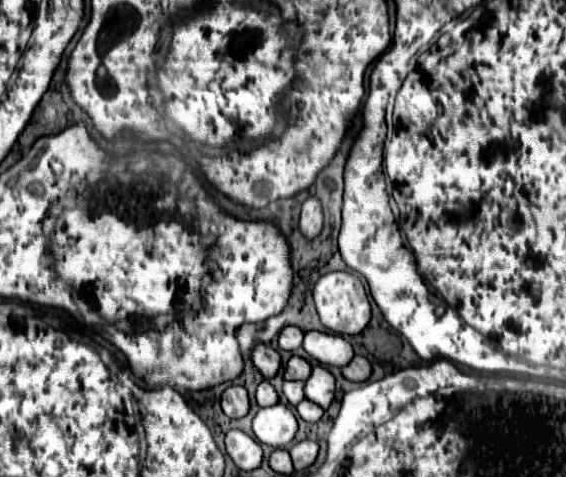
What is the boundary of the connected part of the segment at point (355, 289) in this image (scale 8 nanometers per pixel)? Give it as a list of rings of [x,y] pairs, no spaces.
[[[345,271],[323,275],[313,289],[313,301],[321,317],[321,323],[337,335],[357,335],[371,321],[371,305],[369,305],[365,287],[357,275],[351,275]]]

